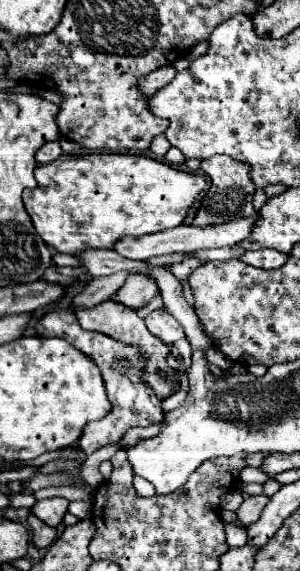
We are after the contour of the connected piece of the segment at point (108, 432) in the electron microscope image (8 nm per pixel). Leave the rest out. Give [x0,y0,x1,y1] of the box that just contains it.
[37,310,163,454]

